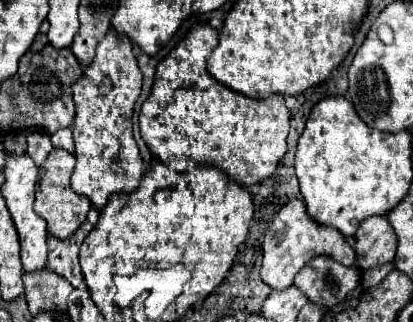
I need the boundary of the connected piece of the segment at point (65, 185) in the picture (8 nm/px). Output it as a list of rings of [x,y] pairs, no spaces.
[[[52,149],[46,163],[40,167],[40,183],[38,183],[38,191],[36,191],[34,211],[46,219],[50,235],[54,235],[58,239],[68,239],[84,223],[86,213],[92,207],[88,203],[88,199],[84,199],[82,195],[76,195],[70,189],[72,171],[74,171],[74,155],[64,149]]]

